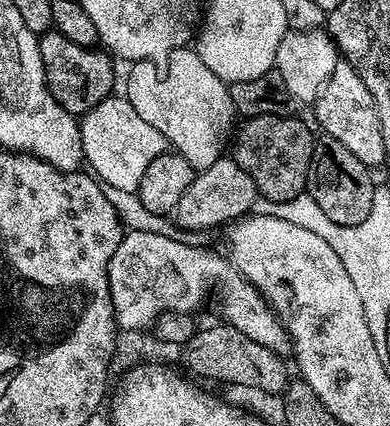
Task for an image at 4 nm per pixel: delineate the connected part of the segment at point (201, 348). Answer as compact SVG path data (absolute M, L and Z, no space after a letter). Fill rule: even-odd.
M220 324L208 330L196 329L195 334L182 347L186 373L196 379L208 378L211 382L228 382L231 386L252 386L267 394L279 394L287 386L287 366L280 355L257 344L237 328ZM199 377L199 378L198 378Z

